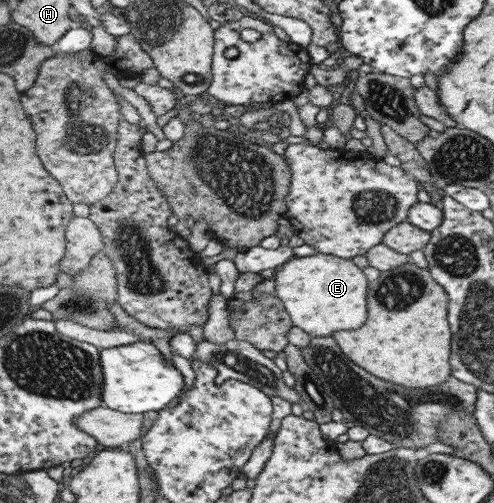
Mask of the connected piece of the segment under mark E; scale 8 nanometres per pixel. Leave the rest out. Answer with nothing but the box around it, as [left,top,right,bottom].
[272,253,368,337]

